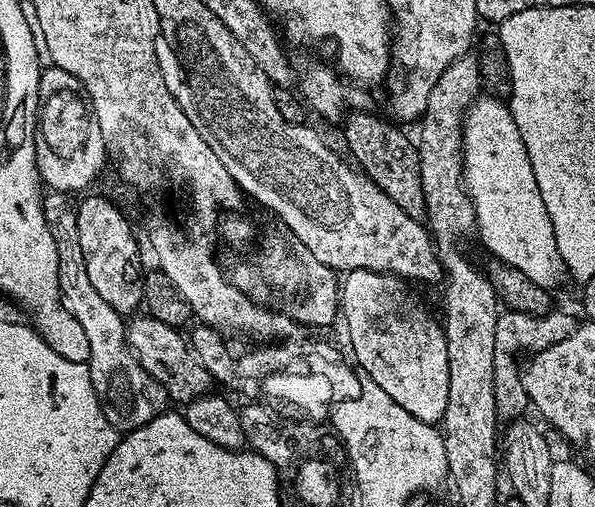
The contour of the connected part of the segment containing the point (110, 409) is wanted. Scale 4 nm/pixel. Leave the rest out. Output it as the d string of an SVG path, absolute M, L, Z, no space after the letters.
M49 191L43 199L43 213L55 239L55 249L59 253L59 289L61 304L83 325L87 332L87 347L91 373L91 385L99 397L99 405L118 432L134 431L157 415L162 415L170 406L169 393L159 385L159 381L151 378L139 365L137 356L129 349L125 340L126 320L103 297L99 297L95 285L87 277L87 265L83 257L83 249L79 249L79 225L77 224L77 208L74 200L66 192Z

